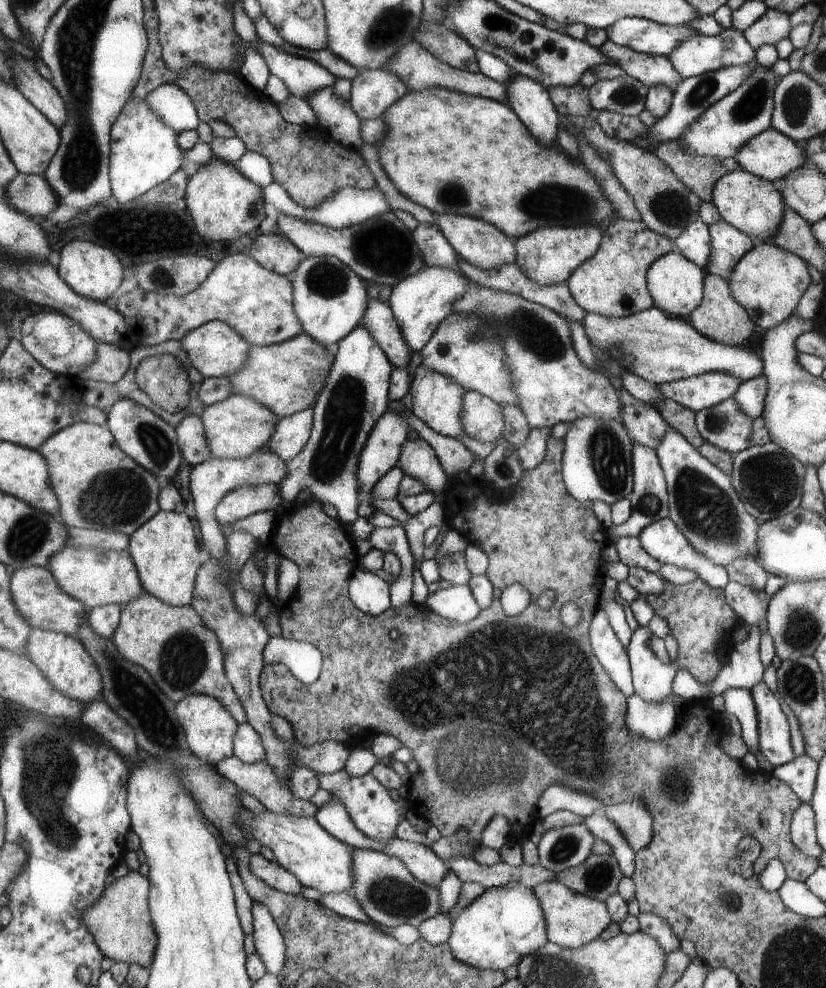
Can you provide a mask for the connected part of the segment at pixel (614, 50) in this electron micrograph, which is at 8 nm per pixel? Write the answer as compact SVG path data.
M607 39L599 49L608 62L622 68L626 74L641 81L649 89L662 84L675 93L678 84L683 80L667 56L639 53L625 46L618 46L610 39Z

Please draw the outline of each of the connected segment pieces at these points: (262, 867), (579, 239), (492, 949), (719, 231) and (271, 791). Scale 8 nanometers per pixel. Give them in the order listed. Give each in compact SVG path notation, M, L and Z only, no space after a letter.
M252 853L248 858L248 865L260 880L264 880L272 888L294 896L302 896L304 884L277 861L268 861L262 854Z
M594 224L537 228L516 239L516 264L536 284L542 284L542 286L562 284L601 247L603 232L600 226L594 226Z
M512 881L498 888L487 888L458 920L451 922L448 938L450 952L456 960L474 968L503 971L520 964L524 956L538 952L549 941L545 912L533 889Z
M720 219L708 226L712 237L712 252L704 271L729 278L742 256L753 248L753 240L726 220Z
M234 755L230 758L220 760L220 763L217 764L217 771L228 780L233 781L238 789L241 789L250 796L254 796L254 798L261 802L270 812L293 814L301 817L314 817L316 810L318 810L317 806L310 804L307 800L294 798L294 794L290 792L289 786L282 786L280 778L278 778L276 772L274 772L274 768L265 760L248 764L242 762L242 760L236 758L236 755Z

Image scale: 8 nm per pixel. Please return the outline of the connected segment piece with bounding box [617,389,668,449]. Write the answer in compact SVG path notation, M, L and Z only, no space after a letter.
M626 389L617 390L622 402L622 420L629 432L629 437L636 444L658 448L666 436L668 422L658 409L634 398Z

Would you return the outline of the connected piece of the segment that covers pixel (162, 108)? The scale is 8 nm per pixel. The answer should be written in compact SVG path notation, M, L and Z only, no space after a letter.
M158 83L145 96L150 110L176 132L197 128L196 106L190 96L175 84Z

